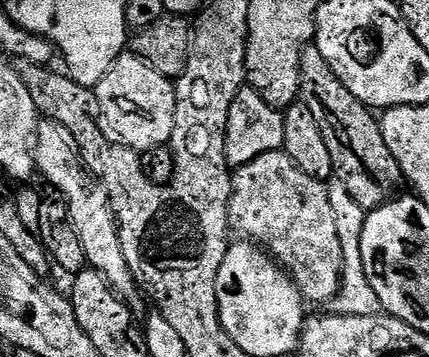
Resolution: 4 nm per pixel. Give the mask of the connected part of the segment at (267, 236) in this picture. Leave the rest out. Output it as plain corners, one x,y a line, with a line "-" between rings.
283,151
279,153
267,153
266,155
258,155
258,159
254,159
250,163
239,166
232,175
232,194
230,195
230,207
228,208
228,223
233,230
236,229
241,238
247,239
260,246
298,287
298,291
304,296
305,302
324,301
331,302
332,298
340,291
340,281
344,278
344,264
342,263
342,243
338,243
338,227
334,224
334,211
330,207
330,195
325,182
314,179
310,175
306,175
306,171
302,171
302,167
298,167
294,163
294,159
290,159
290,155

